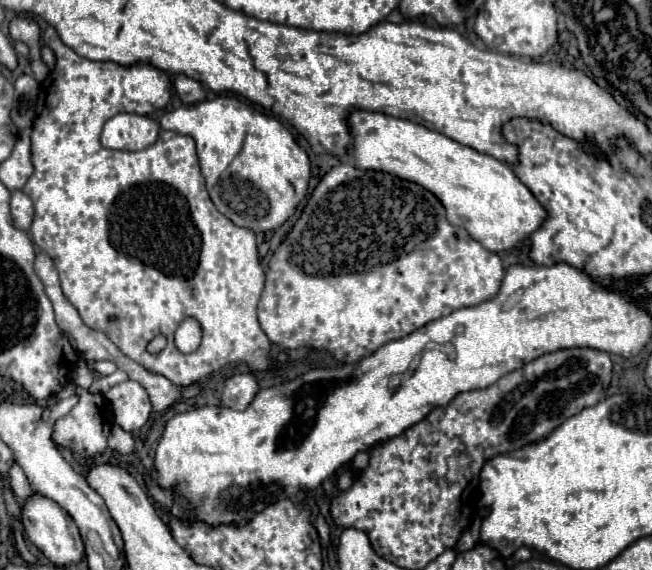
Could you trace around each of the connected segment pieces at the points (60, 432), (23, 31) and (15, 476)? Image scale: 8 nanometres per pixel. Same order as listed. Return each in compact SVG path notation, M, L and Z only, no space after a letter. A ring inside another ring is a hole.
M76 388L76 394L80 396L80 402L64 416L60 418L56 424L54 424L54 442L56 444L62 444L62 446L68 446L72 450L72 456L78 464L84 464L86 458L94 458L96 454L100 454L104 448L106 448L106 440L108 440L108 434L114 426L114 416L112 416L112 410L110 410L110 404L104 400L104 396L100 394L90 394L82 388Z
M16 16L10 22L10 38L28 44L28 48L30 48L30 66L32 66L34 78L38 82L42 82L48 74L48 66L44 66L42 60L40 60L40 28L38 28L38 24L32 18Z
M12 464L8 468L8 482L10 482L10 486L18 498L24 500L32 494L32 488L30 488L30 484L28 484L28 480L26 480L26 476L18 464Z

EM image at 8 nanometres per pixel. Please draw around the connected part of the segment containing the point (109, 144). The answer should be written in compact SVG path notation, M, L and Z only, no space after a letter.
M116 114L104 124L102 146L110 150L144 150L160 136L156 120L140 114Z

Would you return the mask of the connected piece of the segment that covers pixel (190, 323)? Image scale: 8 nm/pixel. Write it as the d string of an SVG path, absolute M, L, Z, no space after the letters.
M186 318L186 320L178 326L174 342L176 342L176 348L178 348L180 352L184 352L184 354L194 352L194 350L200 346L200 342L202 342L202 326L198 324L198 320Z

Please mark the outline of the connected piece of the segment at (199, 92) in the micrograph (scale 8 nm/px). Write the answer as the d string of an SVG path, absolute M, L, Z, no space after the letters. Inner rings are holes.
M178 74L174 78L174 88L176 88L176 94L180 96L180 100L184 104L192 104L192 102L200 102L206 98L204 90L202 90L202 84L194 78L188 78L184 74Z

